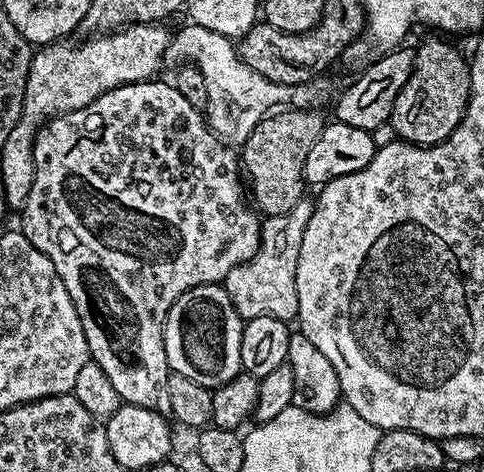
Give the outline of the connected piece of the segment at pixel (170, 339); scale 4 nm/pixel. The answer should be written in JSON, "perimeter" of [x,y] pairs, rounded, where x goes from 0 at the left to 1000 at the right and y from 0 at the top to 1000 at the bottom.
{"perimeter":[[[457,600],[415,602],[388,614],[360,638],[343,676],[339,733],[351,786],[380,792],[380,801],[397,801],[397,809],[413,809],[413,818],[436,826],[479,809],[479,801],[500,786],[496,716],[502,684]]]}

